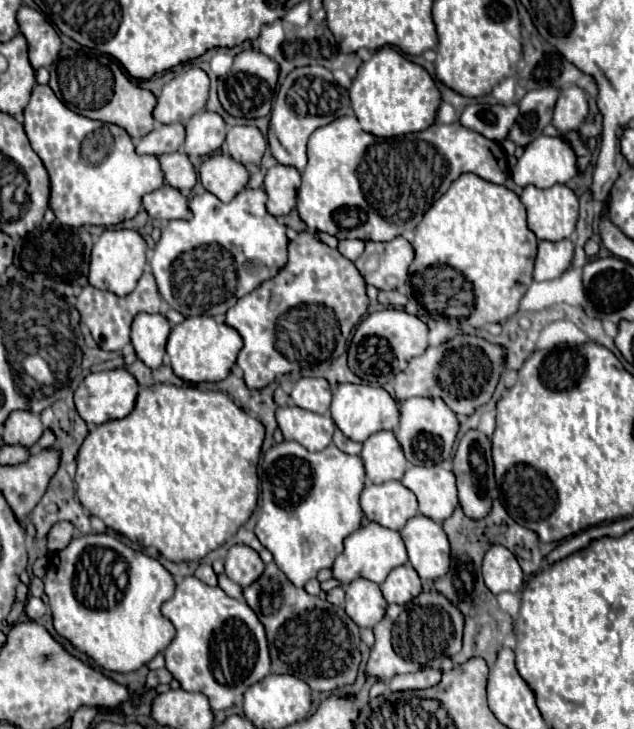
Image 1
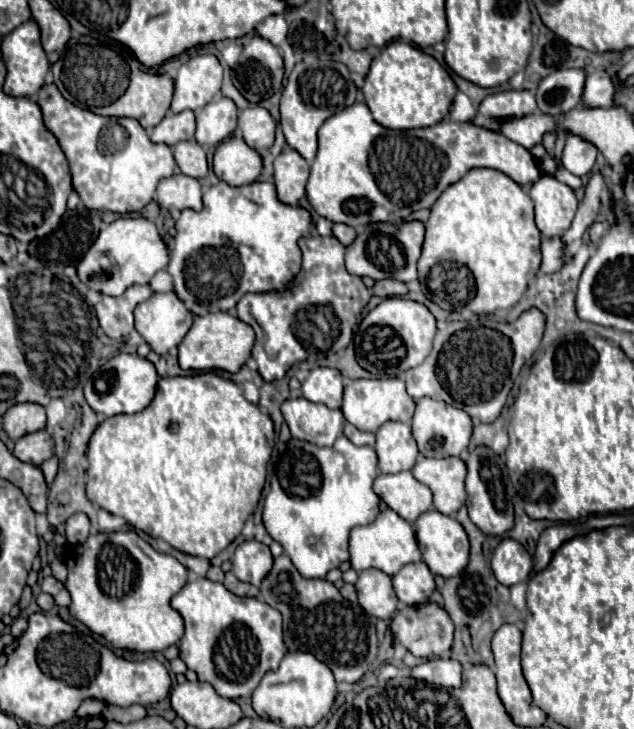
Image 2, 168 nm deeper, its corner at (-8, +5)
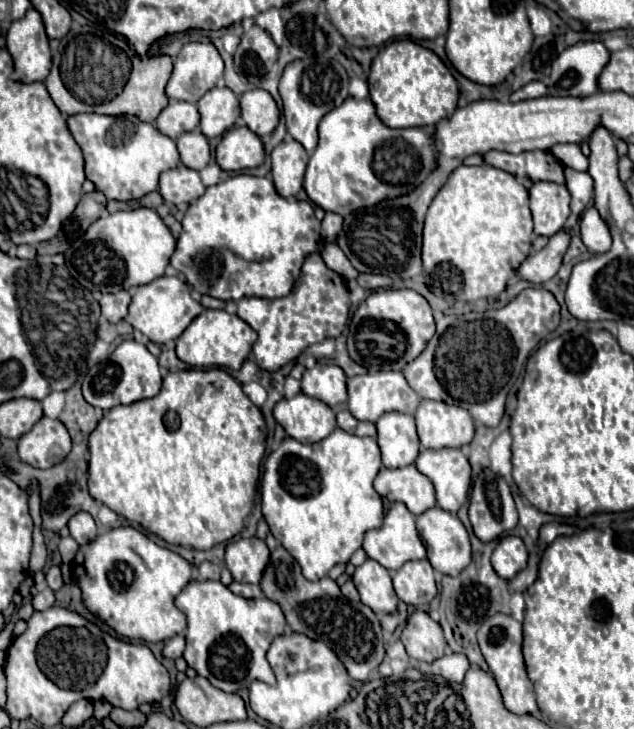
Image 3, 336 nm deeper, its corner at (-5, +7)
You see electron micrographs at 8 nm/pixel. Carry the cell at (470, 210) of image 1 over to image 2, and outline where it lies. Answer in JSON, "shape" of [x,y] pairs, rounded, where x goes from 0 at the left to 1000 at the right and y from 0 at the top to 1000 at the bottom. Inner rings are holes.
{"shape":[[[748,230],[735,241],[729,241],[719,252],[703,258],[703,263],[697,263],[697,269],[685,277],[678,299],[672,305],[672,326],[666,335],[666,351],[659,357],[659,373],[662,387],[672,387],[681,412],[694,422],[719,425],[738,420],[738,425],[751,431],[754,428],[776,431],[789,422],[804,422],[823,409],[833,384],[849,373],[849,368],[852,368],[852,318],[842,307],[839,274],[795,236],[773,230]]]}

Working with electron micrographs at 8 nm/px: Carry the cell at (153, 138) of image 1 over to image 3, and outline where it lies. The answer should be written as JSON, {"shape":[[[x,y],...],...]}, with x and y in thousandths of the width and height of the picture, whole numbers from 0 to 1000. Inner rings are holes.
{"shape":[[[270,137],[267,145],[244,165],[248,178],[273,192],[292,181],[308,178],[311,170],[314,170],[311,145],[298,140],[279,140],[279,137]]]}

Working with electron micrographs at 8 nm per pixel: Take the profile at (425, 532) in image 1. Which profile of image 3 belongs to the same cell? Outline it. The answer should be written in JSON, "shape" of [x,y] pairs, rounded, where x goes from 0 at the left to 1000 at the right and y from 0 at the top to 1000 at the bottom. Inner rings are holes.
{"shape":[[[686,694],[667,702],[664,708],[658,708],[658,727],[674,749],[674,768],[680,771],[683,782],[705,790],[724,790],[730,779],[743,771],[743,743],[740,743],[730,716],[718,705],[702,702],[699,697]]]}

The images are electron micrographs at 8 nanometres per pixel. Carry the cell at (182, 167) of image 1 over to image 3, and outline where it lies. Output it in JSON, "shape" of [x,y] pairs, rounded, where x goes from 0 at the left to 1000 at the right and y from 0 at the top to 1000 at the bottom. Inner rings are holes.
{"shape":[[[295,181],[279,189],[279,206],[285,211],[285,222],[301,233],[317,233],[330,225],[330,195],[314,181]]]}

